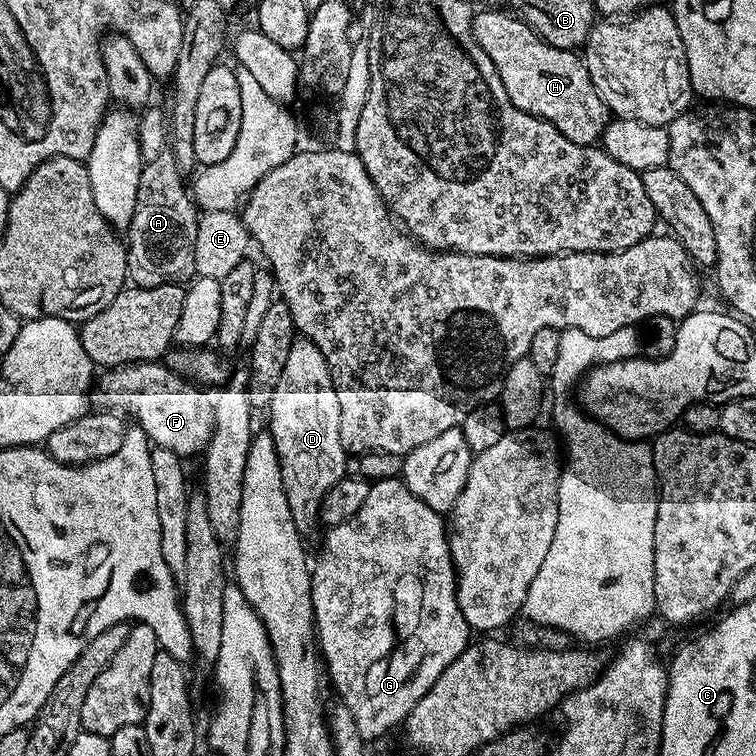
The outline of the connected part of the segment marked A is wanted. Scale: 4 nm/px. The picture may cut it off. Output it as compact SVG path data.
M165 150L158 154L158 158L147 161L140 175L140 185L138 186L138 202L134 206L134 218L130 226L126 229L126 247L128 249L128 280L137 288L153 288L163 284L184 284L191 281L196 276L196 267L194 266L194 238L198 234L198 209L196 201L186 183L185 173L181 172L178 162L174 162L174 154L171 150Z

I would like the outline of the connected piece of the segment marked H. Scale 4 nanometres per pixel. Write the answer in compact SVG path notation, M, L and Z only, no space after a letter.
M477 11L472 18L472 33L478 46L486 50L490 62L494 62L498 78L502 78L502 86L506 86L506 94L510 94L510 102L514 102L518 110L526 110L553 124L562 135L570 138L570 142L595 145L604 135L604 127L609 122L610 113L604 99L598 94L583 59L575 51L550 46L525 20L509 11L503 11Z

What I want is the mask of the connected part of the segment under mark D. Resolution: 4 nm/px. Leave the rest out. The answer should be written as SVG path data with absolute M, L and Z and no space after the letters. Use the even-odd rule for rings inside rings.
M298 338L290 346L282 379L278 382L278 390L274 390L274 398L268 404L266 415L266 430L272 435L282 470L286 502L290 502L290 518L294 518L294 526L301 537L309 538L320 524L320 507L326 494L346 475L338 394L332 388L326 358L322 358L322 350L318 350L314 342Z

